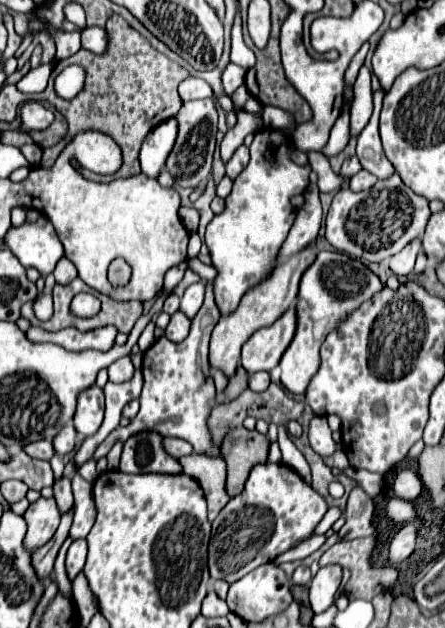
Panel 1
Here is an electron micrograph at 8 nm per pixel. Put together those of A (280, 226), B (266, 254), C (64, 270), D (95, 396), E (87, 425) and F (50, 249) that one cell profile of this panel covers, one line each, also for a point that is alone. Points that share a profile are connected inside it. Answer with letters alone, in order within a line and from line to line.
A B
C
D E
F

